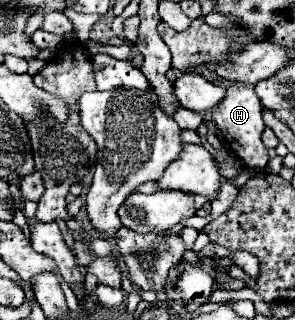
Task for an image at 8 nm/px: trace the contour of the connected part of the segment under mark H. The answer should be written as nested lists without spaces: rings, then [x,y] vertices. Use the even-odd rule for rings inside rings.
[[[230,84],[228,90],[226,90],[224,100],[218,104],[216,110],[210,112],[210,118],[220,128],[220,134],[224,136],[224,144],[228,146],[228,150],[236,158],[240,158],[244,166],[248,166],[250,170],[266,168],[270,158],[268,158],[266,146],[260,140],[262,130],[264,130],[264,120],[262,120],[262,106],[260,106],[260,100],[258,100],[258,96],[254,92],[254,86]]]

